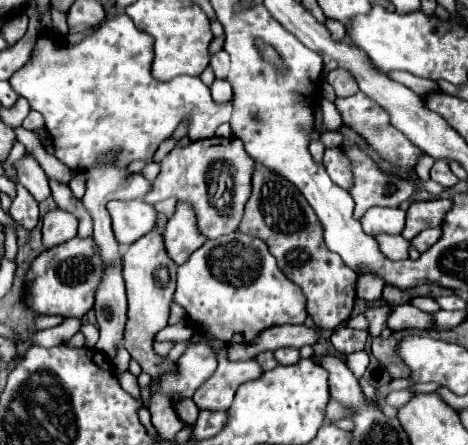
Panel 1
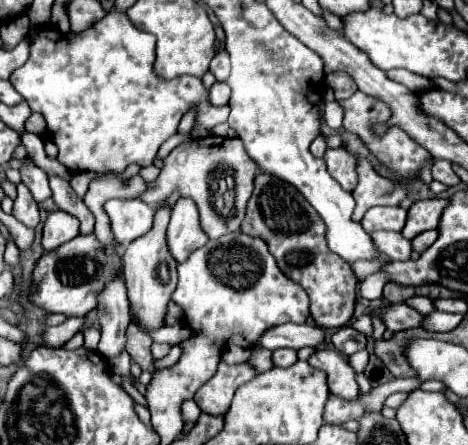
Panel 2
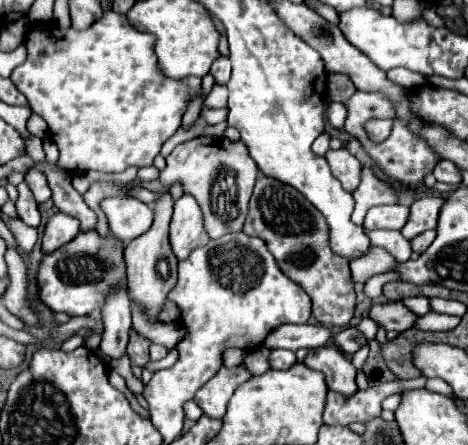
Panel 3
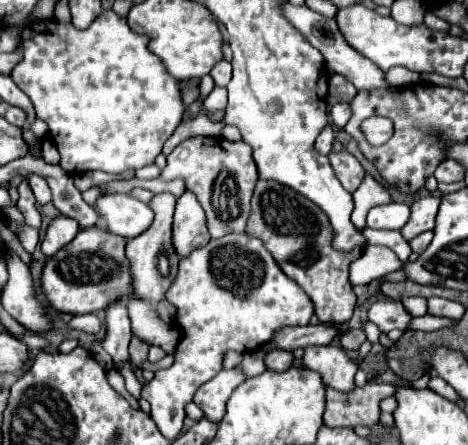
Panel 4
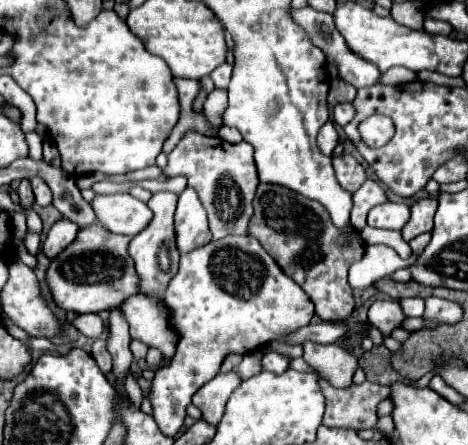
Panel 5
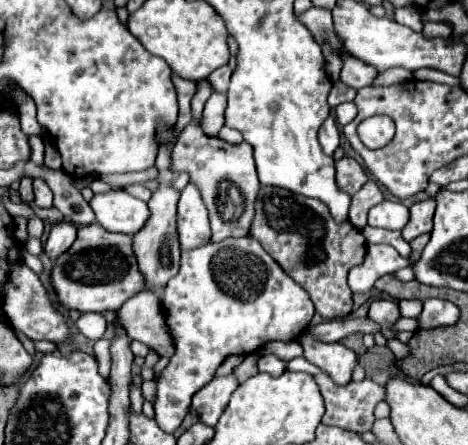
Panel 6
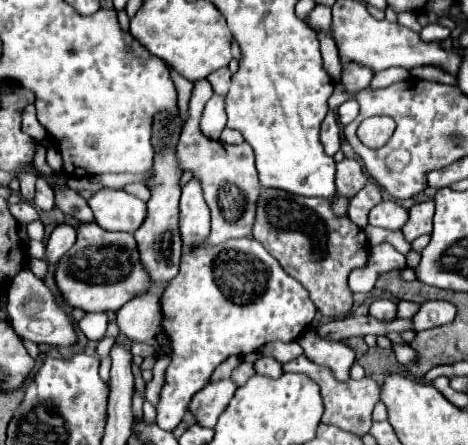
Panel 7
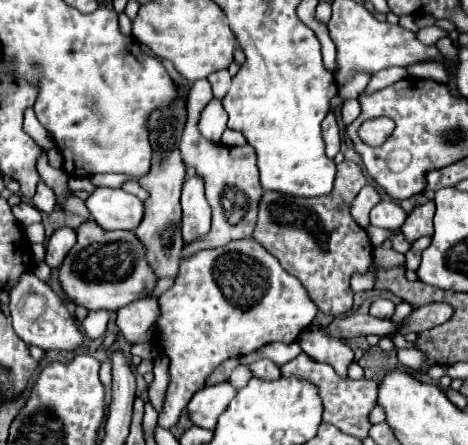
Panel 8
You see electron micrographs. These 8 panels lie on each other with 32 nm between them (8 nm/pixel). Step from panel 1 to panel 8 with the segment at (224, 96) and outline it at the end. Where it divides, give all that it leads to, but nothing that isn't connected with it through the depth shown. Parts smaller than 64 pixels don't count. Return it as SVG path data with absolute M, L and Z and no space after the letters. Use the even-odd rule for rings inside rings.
M210 100L210 104L202 110L200 114L200 120L198 120L198 130L200 134L210 140L210 142L220 142L220 136L222 132L226 130L226 120L228 120L228 114L224 112L222 108L222 102L220 100Z

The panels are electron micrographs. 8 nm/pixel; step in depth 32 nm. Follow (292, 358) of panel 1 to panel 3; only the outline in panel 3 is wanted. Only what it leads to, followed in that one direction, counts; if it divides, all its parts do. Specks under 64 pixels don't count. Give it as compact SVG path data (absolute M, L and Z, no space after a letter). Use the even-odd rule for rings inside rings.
M270 350L268 362L272 370L288 370L292 364L296 364L296 356L290 350Z

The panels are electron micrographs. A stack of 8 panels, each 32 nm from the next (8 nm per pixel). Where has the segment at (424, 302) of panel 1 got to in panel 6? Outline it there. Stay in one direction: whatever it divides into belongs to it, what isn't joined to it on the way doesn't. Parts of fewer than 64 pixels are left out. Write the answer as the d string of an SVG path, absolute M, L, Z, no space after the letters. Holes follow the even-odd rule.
M400 300L400 314L404 318L416 318L422 312L422 302L420 300Z

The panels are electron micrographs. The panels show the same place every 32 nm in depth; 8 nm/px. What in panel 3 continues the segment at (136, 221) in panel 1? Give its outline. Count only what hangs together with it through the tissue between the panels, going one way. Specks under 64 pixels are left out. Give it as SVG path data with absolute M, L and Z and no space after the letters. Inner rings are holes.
M128 194L104 198L100 202L100 210L108 218L110 232L116 238L120 238L124 244L144 234L152 226L152 218L154 218L154 210L148 204Z

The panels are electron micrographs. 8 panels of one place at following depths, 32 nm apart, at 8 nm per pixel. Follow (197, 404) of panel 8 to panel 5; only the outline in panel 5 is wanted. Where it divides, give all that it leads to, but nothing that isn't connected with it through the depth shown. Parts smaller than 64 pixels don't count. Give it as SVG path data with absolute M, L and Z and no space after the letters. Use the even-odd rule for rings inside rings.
M236 372L218 374L214 380L204 384L192 398L192 404L202 412L202 420L216 426L224 414L230 394L236 390L238 384L240 384L240 378Z

